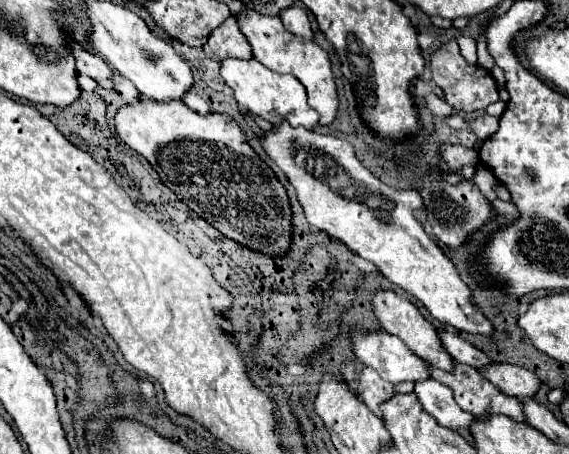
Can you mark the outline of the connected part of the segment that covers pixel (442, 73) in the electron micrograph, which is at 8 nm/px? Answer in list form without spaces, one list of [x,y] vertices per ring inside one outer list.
[[[449,39],[445,45],[441,45],[435,53],[429,55],[429,67],[431,67],[431,73],[433,73],[433,81],[443,89],[445,101],[455,111],[473,113],[473,111],[485,109],[487,105],[499,101],[497,83],[491,77],[491,73],[481,65],[469,65],[467,61],[463,61],[463,57],[459,53],[459,45],[457,45],[455,39]]]

